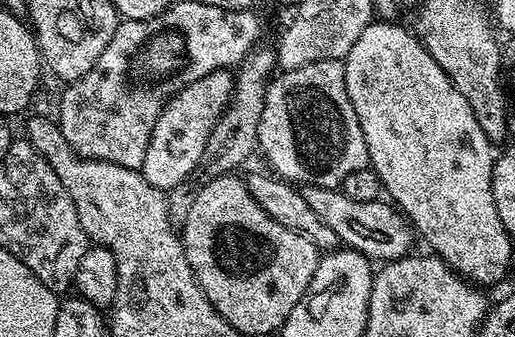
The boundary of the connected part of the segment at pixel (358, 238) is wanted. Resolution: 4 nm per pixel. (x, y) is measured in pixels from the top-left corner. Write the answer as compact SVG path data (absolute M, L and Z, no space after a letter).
M308 183L308 186L300 189L300 194L318 214L318 219L322 219L322 223L326 223L326 227L338 235L341 243L373 262L398 261L411 250L408 248L414 238L413 226L395 204L384 199L374 203L358 203L355 199L346 199L339 188L325 187L319 183Z

